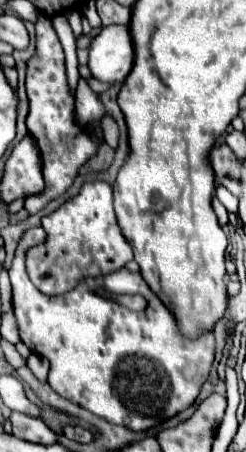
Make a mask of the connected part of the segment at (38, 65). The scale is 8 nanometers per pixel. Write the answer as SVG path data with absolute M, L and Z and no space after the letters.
M51 19L35 21L35 45L37 51L27 63L27 95L29 95L29 117L27 131L39 145L43 177L47 181L47 193L39 197L25 199L25 209L29 215L39 213L49 201L61 197L75 181L79 169L97 155L97 143L91 139L87 127L79 125L75 119L75 95L67 85L65 75L65 55L59 37L51 25Z

